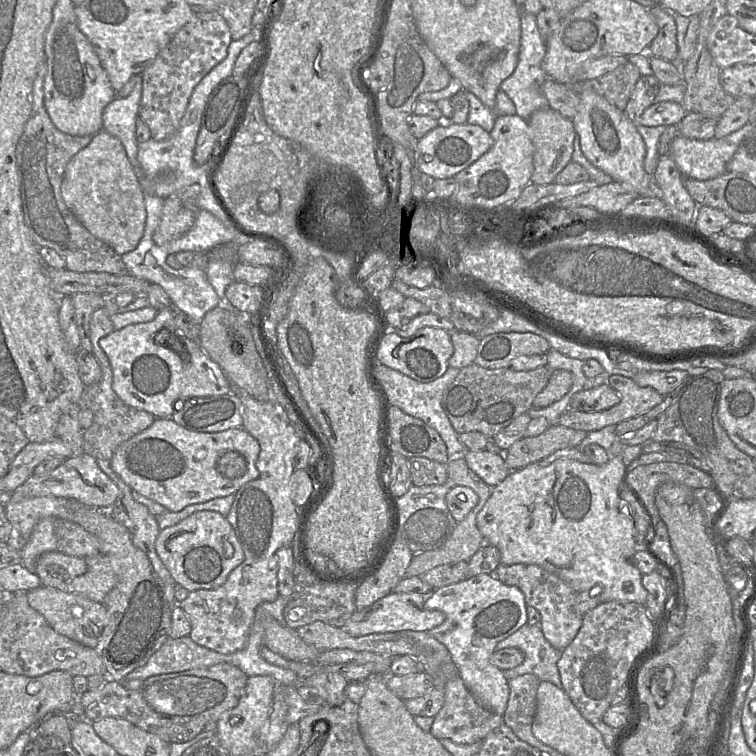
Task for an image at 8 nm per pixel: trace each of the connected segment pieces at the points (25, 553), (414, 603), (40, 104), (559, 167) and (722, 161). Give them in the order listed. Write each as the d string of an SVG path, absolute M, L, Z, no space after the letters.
M45 517L34 527L29 540L19 554L19 561L29 570L34 570L37 559L45 552L57 550L56 522Z
M391 592L371 606L356 610L342 629L352 636L402 631L427 632L440 626L445 621L443 612L425 608L425 602L429 597L430 593L423 595Z
M44 60L34 81L32 111L16 149L20 194L24 222L38 247L55 250L66 261L66 268L75 272L107 272L128 274L121 255L112 247L93 236L65 204L61 185L68 162L93 138L72 136L60 131L52 122L44 105L44 85L47 64Z
M551 108L535 111L527 120L534 146L533 173L531 182L547 185L572 161L573 141L576 135L572 119L568 119Z
M748 123L723 138L710 140L678 135L670 145L669 154L683 177L700 181L714 179L727 172L728 163L754 128L755 123Z

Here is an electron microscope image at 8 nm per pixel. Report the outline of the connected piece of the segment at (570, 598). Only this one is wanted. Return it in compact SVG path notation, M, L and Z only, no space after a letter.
M500 563L493 574L505 585L515 586L522 591L526 605L534 607L540 613L540 627L554 648L562 651L574 640L582 625L583 617L573 611L575 595L578 593L566 582L537 565L506 566Z

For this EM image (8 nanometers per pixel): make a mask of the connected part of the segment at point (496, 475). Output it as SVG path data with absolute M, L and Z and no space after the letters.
M465 450L463 458L468 468L491 488L503 482L511 472L504 461L504 456L487 450Z

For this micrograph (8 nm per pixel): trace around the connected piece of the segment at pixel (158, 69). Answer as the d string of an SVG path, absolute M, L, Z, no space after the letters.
M196 13L193 20L175 34L154 62L144 70L141 74L143 92L139 117L149 127L151 139L164 141L177 132L194 88L212 68L225 59L232 41L230 28L220 14Z

